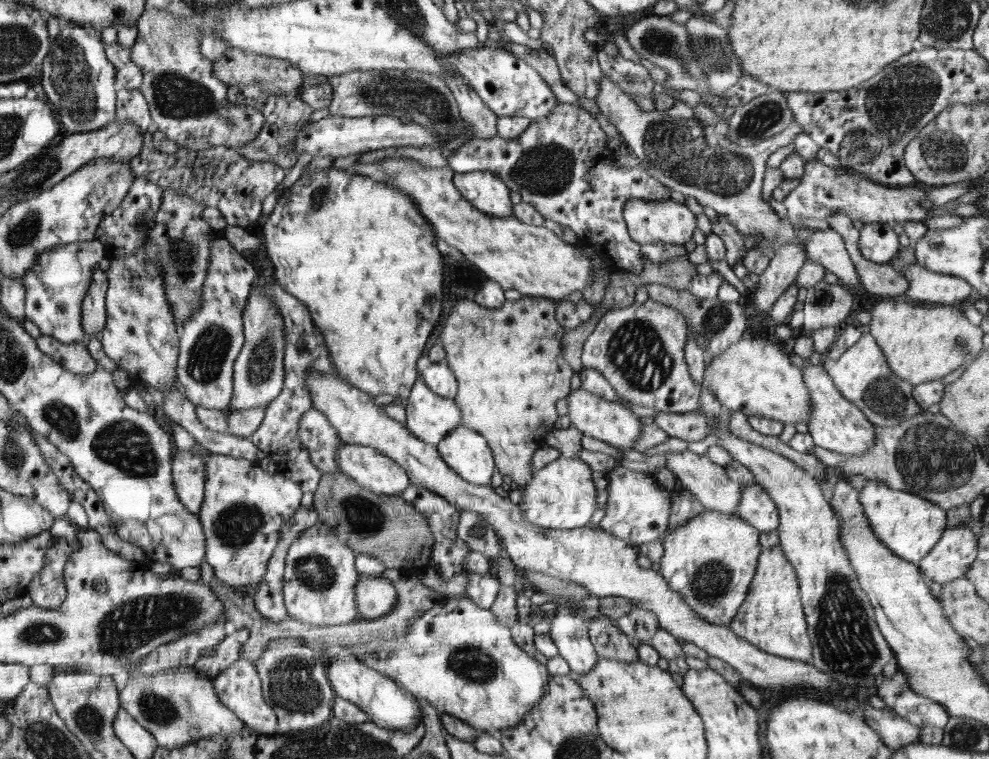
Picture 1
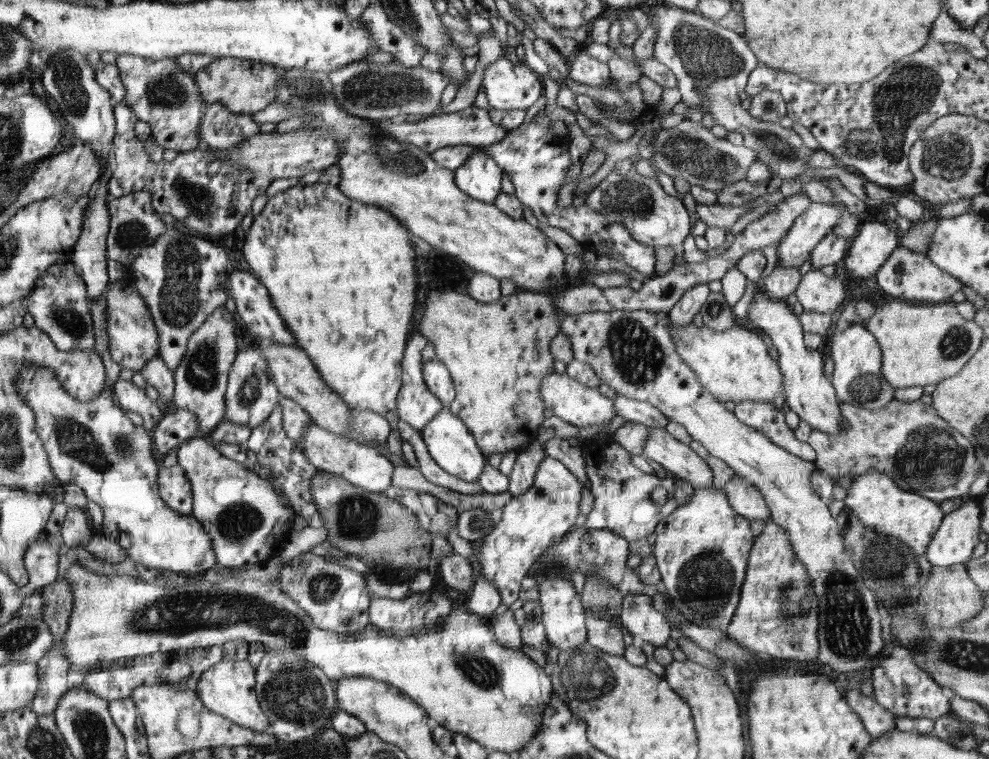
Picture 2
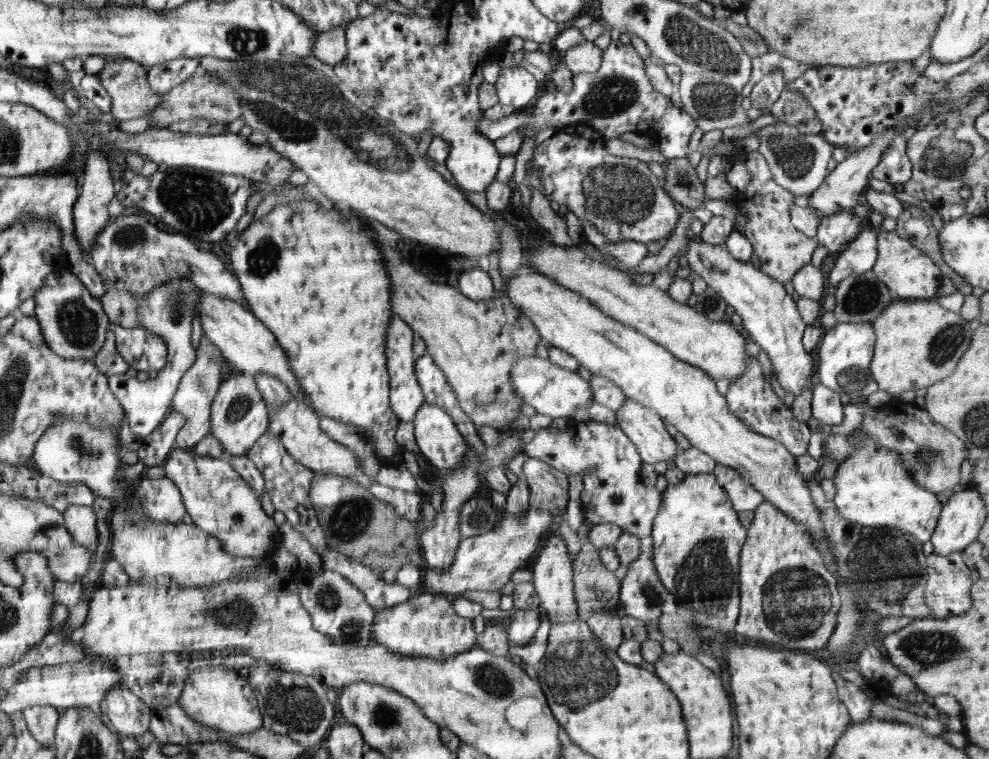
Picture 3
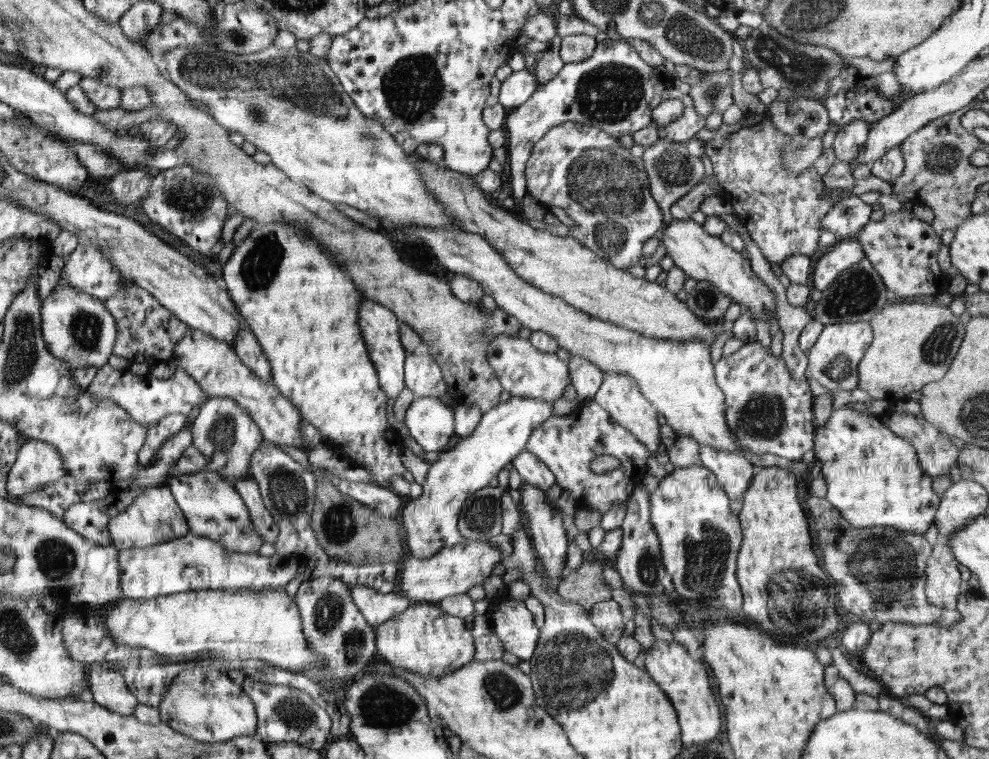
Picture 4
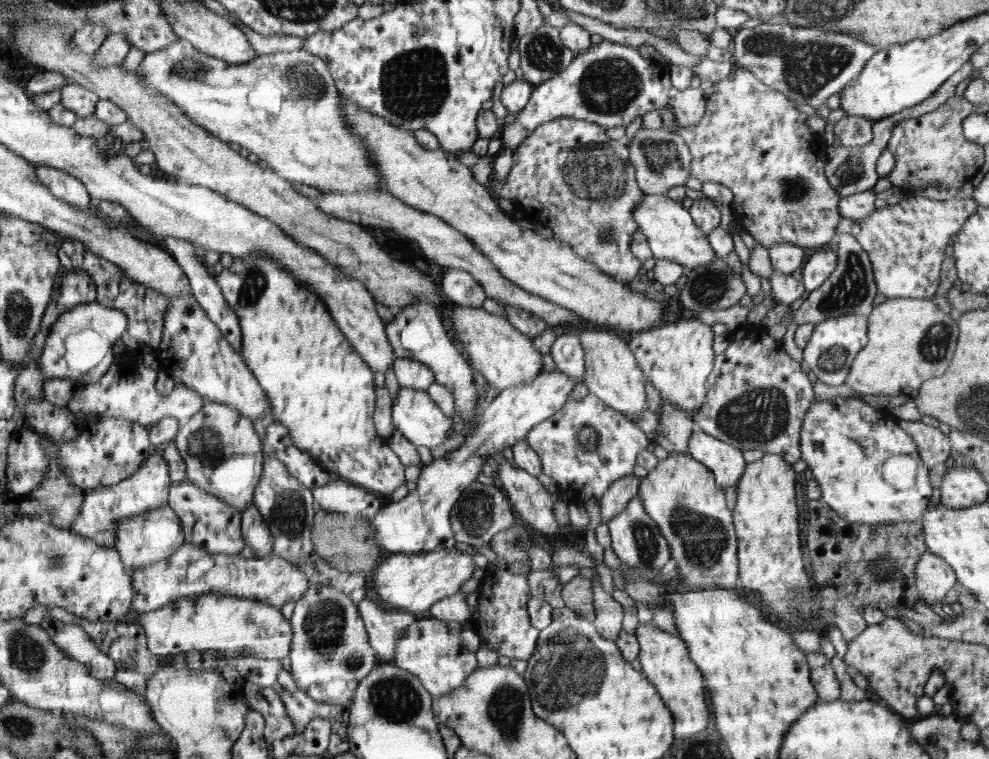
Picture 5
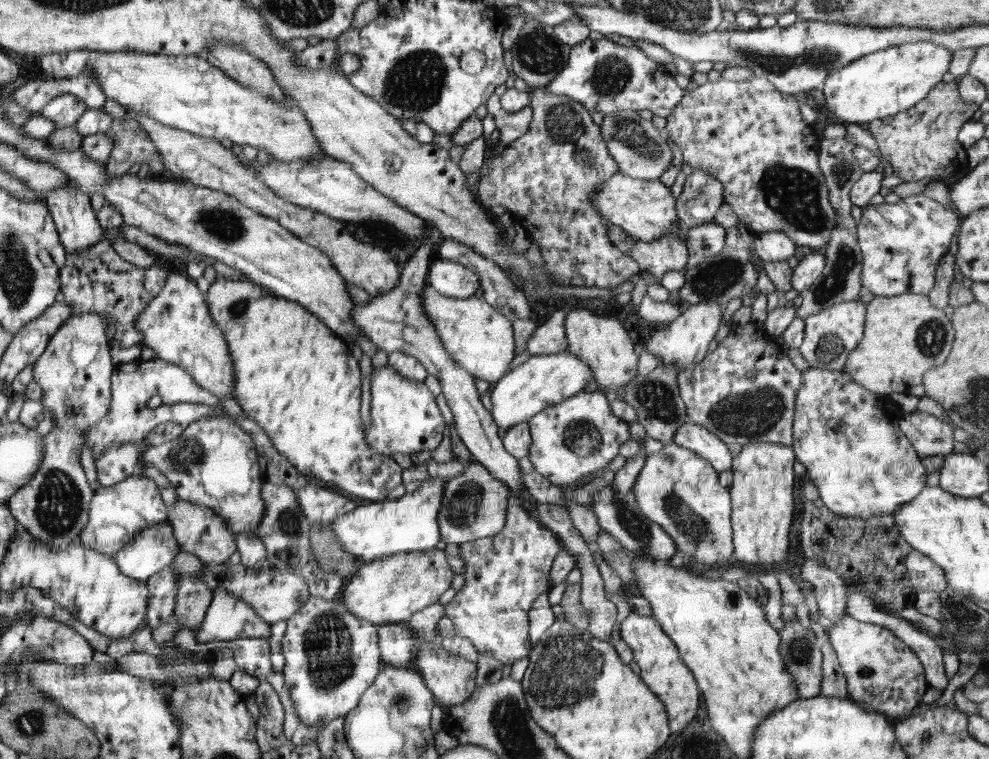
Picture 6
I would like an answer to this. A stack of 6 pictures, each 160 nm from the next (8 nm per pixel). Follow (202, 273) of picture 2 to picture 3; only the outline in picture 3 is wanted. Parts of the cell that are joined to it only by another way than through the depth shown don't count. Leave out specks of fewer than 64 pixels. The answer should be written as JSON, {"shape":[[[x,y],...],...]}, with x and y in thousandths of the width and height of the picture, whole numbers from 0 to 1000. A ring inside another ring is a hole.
{"shape":[[[177,366],[172,372],[163,372],[160,378],[142,391],[135,391],[131,383],[109,383],[103,390],[101,398],[111,423],[128,433],[144,428],[152,437],[162,441],[170,457],[170,478],[161,489],[156,503],[146,503],[148,509],[144,511],[144,503],[138,503],[135,511],[135,498],[129,498],[127,493],[111,495],[109,499],[110,510],[114,513],[126,540],[132,570],[142,578],[158,568],[169,551],[168,545],[172,543],[182,510],[181,503],[192,486],[194,477],[198,476],[198,462],[192,452],[193,426],[200,418],[200,398],[204,387],[206,383],[200,381],[198,374],[193,372],[193,366]]]}

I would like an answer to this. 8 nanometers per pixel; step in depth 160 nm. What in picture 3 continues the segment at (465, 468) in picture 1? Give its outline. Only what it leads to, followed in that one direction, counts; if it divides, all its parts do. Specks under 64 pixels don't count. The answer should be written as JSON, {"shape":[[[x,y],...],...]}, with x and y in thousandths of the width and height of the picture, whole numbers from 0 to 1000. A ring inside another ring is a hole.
{"shape":[[[429,531],[418,557],[424,593],[437,613],[452,621],[466,613],[474,585],[447,536]]]}

